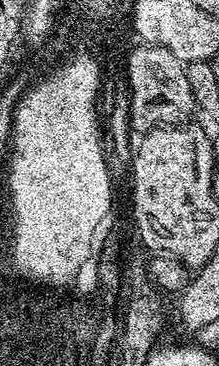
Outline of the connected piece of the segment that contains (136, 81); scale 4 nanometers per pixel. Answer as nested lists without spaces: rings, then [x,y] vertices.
[[[137,45],[127,54],[125,77],[129,86],[130,129],[144,134],[154,128],[182,125],[194,113],[194,97],[187,81],[186,65],[162,46]]]

